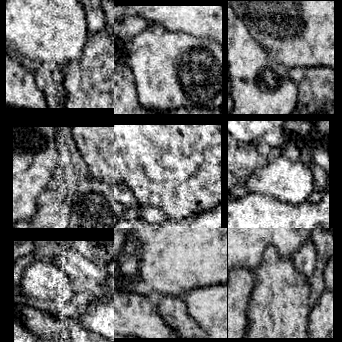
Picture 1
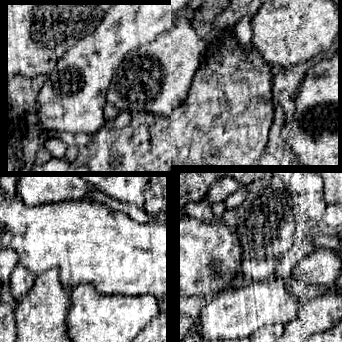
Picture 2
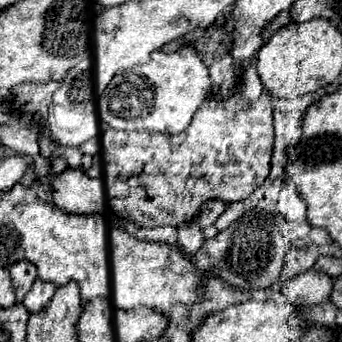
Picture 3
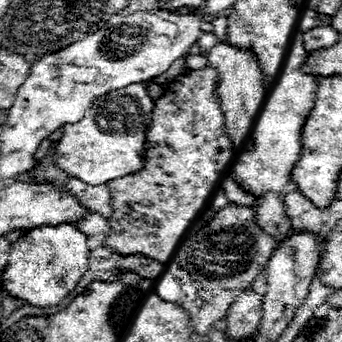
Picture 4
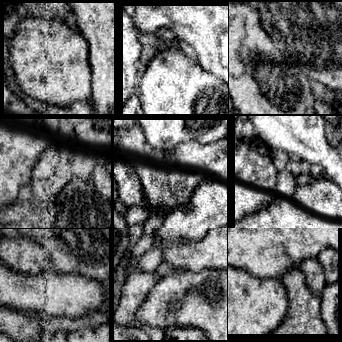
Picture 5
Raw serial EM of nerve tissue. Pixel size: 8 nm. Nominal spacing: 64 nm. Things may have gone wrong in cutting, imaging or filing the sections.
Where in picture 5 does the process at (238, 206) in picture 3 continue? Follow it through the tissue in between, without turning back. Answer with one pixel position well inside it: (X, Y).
(105, 185)

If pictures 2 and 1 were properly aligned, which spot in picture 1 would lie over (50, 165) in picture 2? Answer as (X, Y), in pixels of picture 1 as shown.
(284, 168)

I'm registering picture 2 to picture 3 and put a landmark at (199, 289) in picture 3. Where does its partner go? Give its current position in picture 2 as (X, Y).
(216, 269)

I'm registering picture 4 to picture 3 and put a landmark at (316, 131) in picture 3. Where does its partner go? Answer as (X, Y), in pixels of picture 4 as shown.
(113, 300)

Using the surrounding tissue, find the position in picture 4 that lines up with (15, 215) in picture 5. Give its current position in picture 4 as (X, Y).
(205, 323)

